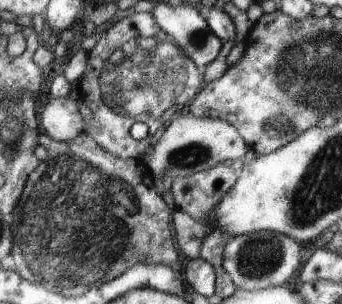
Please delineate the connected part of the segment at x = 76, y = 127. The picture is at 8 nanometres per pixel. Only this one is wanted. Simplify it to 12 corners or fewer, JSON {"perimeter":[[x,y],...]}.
{"perimeter":[[77,82],[44,106],[44,132],[69,142],[83,131]]}

